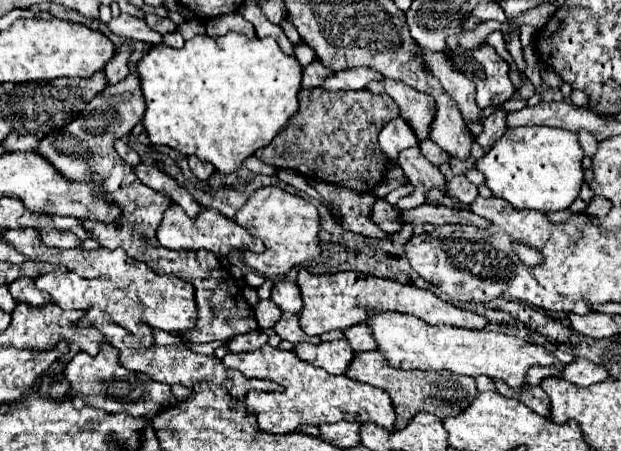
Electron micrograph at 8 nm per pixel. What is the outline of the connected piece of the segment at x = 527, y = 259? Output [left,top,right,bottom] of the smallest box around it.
[514,243,542,267]

